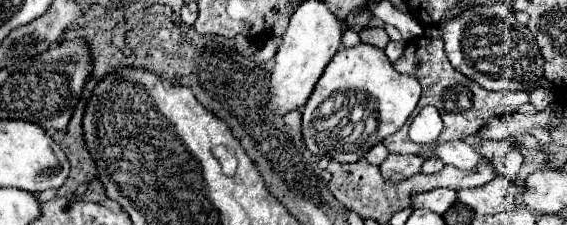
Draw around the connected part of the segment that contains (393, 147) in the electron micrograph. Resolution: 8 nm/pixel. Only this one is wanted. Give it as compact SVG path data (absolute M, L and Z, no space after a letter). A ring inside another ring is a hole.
M421 36L421 38L407 42L403 56L393 66L397 72L407 72L419 80L419 84L423 86L423 106L433 104L439 110L439 114L443 118L443 132L435 144L417 146L411 140L403 140L403 138L407 138L407 130L409 130L409 122L407 122L401 130L397 130L395 134L391 134L389 138L383 140L383 144L387 146L387 150L391 154L417 154L423 158L431 158L433 150L439 144L445 144L451 140L463 140L463 138L475 134L479 128L483 128L487 124L487 120L493 118L493 114L495 116L511 114L511 112L515 112L515 108L521 102L525 104L529 100L527 92L521 92L521 90L519 92L489 92L489 90L483 90L481 86L477 86L477 82L471 82L467 76L459 74L455 68L449 66L441 38Z

